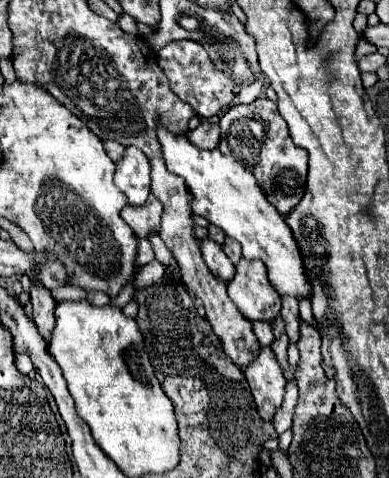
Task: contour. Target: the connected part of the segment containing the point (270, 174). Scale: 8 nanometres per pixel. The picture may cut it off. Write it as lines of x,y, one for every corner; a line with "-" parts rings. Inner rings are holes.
261,97
249,105
235,105
221,115
219,127
221,127
219,151
223,155
233,155
243,165
245,159
257,159
257,163
247,165
247,169
255,175
255,179
261,185
271,183
273,191
267,193
267,199
281,215
287,215
301,201
305,191
307,151
291,141
287,123
279,115
277,105
267,97

